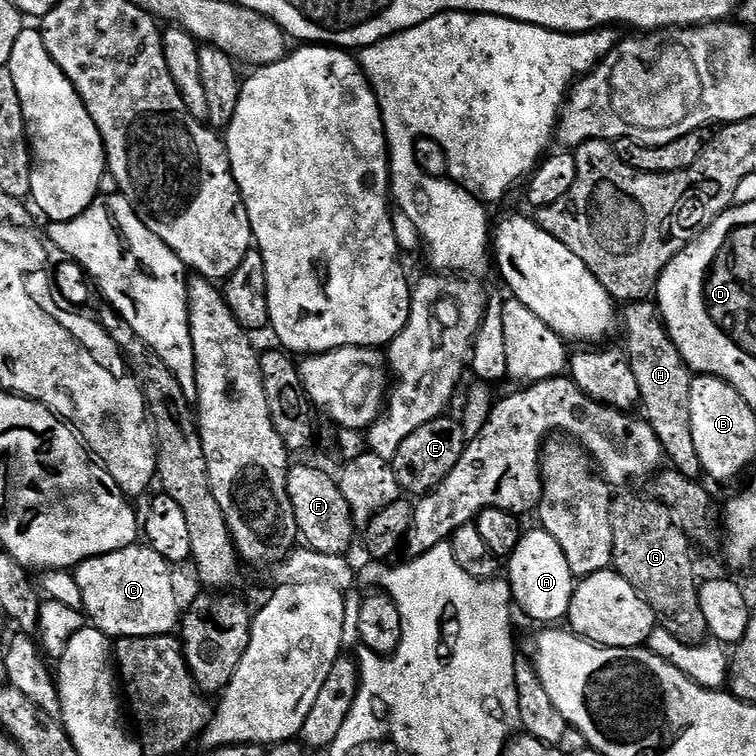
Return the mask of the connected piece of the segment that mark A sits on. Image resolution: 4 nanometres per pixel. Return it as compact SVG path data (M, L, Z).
M541 528L525 531L507 559L506 572L507 568L513 603L530 619L541 624L556 624L567 617L576 577L567 565L562 546L547 531Z

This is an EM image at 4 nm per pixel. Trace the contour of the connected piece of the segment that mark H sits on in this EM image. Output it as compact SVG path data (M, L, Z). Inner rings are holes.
M651 299L625 303L618 316L618 328L621 333L624 331L622 347L628 356L630 370L634 370L634 379L638 381L643 419L647 420L654 434L658 434L667 463L686 478L700 480L702 462L698 462L694 434L690 434L690 386L694 373L682 354L678 354L678 346L674 346L670 338L659 307Z

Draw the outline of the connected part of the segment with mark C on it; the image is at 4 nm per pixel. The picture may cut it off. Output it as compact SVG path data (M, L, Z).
M137 542L129 548L114 550L105 556L95 556L76 565L74 575L82 592L83 613L91 627L102 630L109 638L122 636L167 636L177 631L182 619L182 604L176 597L176 584L172 581L173 569L147 543Z

